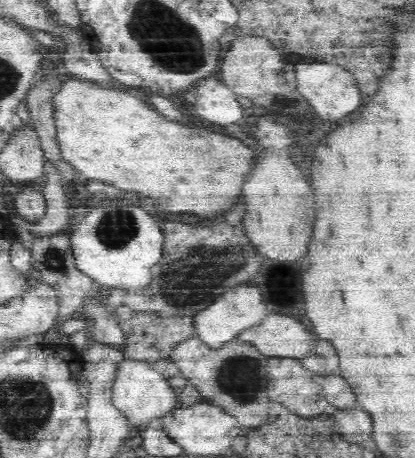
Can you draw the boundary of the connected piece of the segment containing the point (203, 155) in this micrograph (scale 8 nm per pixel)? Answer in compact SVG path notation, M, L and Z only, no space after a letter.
M67 78L70 82L65 79L53 98L62 158L69 160L79 170L83 182L101 181L122 188L122 191L136 190L152 202L154 211L192 214L206 220L222 218L240 202L242 186L248 184L248 176L252 176L251 172L267 155L268 148L264 148L261 142L246 145L242 140L222 132L198 132L198 128L164 118L148 102L132 96L130 92Z

